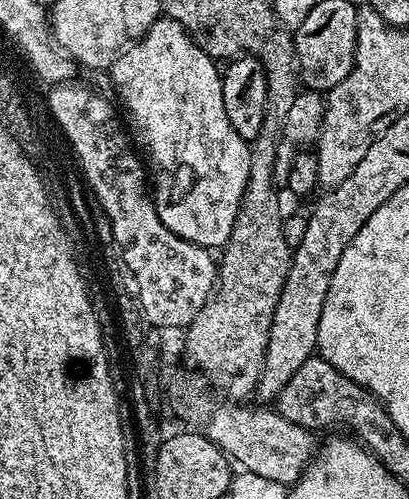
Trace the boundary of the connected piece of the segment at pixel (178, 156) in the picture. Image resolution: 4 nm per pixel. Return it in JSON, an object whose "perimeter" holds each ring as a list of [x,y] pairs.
{"perimeter":[[[160,16],[142,38],[130,43],[109,67],[111,82],[120,100],[127,105],[131,122],[151,157],[153,201],[161,224],[165,224],[169,232],[208,248],[227,245],[245,184],[249,180],[251,155],[250,145],[233,132],[233,124],[229,124],[229,116],[225,116],[223,80],[220,67],[215,66],[218,66],[216,59],[208,56],[194,42],[181,23]]]}

